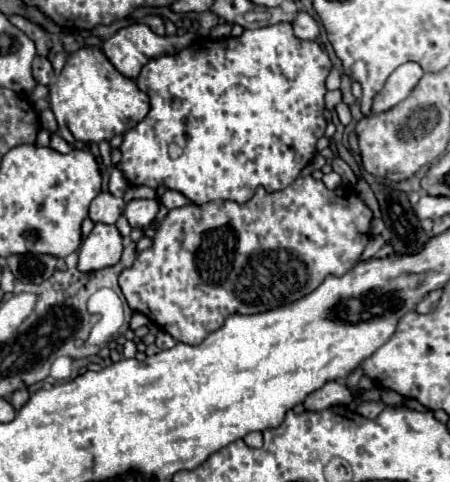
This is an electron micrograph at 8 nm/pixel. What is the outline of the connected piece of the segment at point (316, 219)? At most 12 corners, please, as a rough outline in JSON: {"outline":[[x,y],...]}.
{"outline":[[300,176],[188,204],[120,288],[198,346],[346,274],[372,210]]}

